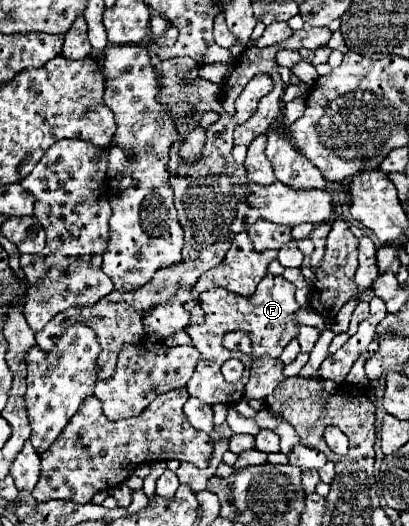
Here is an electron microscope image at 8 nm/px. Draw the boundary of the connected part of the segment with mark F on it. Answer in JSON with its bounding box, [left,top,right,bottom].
[186,274,300,404]

